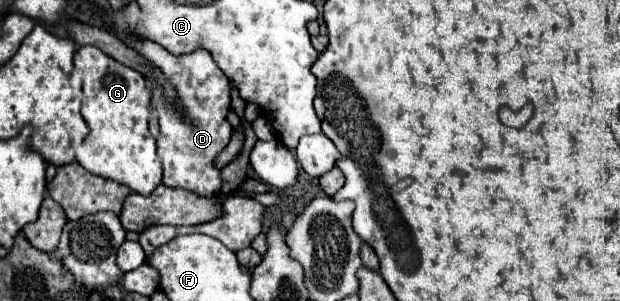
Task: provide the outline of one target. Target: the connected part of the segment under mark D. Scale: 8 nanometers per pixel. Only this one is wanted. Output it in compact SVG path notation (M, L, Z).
M123 33L115 35L163 71L163 75L175 85L179 103L185 109L183 113L177 113L175 109L167 107L161 97L161 89L157 89L157 83L151 77L147 77L147 85L153 93L153 105L157 107L159 117L161 135L157 139L157 153L163 163L163 185L187 189L201 197L217 195L221 189L221 175L219 169L213 167L213 159L227 147L231 139L231 125L227 121L227 113L231 107L229 79L215 65L211 55L201 49L193 51L191 55L173 57L167 49L153 41L139 41L137 37L129 37Z

